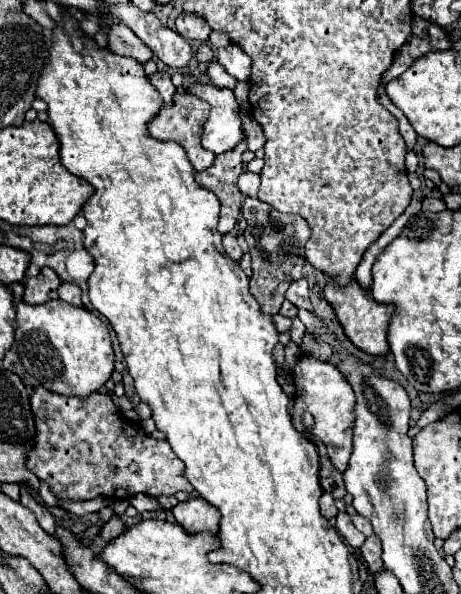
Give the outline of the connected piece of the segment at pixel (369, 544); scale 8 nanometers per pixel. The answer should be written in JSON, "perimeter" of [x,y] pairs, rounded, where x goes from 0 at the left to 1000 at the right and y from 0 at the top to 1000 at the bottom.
{"perimeter":[[[803,901],[790,911],[790,918],[781,921],[781,928],[785,928],[785,938],[798,948],[798,955],[803,955],[807,965],[816,965],[816,961],[829,958],[829,948],[824,948],[824,907],[816,907],[816,901]]]}

